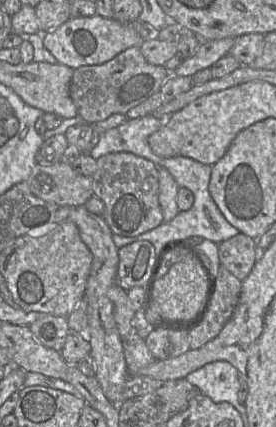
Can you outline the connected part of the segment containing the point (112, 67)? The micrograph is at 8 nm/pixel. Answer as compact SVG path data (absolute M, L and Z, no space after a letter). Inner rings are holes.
M131 47L101 65L86 65L74 69L69 86L70 97L78 116L87 124L95 124L114 114L125 114L160 91L170 76L164 66L148 63L139 47Z

